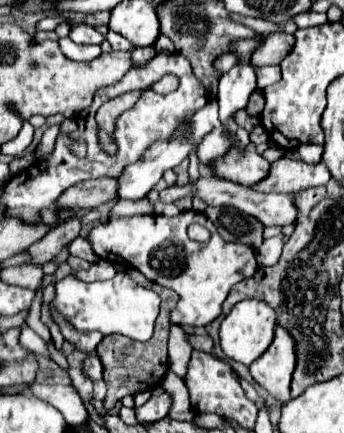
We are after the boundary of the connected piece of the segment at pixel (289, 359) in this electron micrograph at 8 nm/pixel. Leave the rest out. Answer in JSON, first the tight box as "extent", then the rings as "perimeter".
{"extent":[249,327,295,403],"perimeter":[[[277,327],[273,343],[259,359],[251,363],[249,371],[255,383],[259,383],[269,395],[273,395],[281,403],[287,403],[291,399],[289,383],[293,369],[295,369],[295,343],[283,327]]]}

